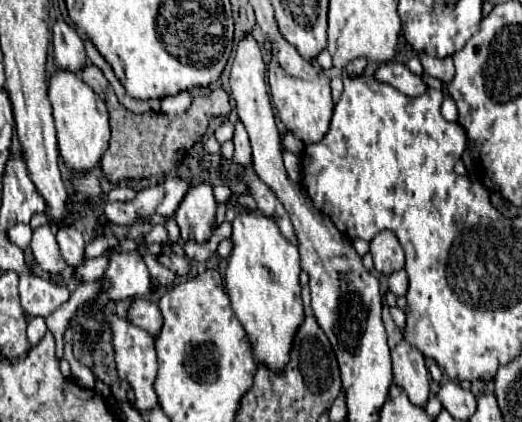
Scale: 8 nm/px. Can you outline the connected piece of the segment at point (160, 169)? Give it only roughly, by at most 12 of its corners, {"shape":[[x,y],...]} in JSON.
{"shape":[[97,66],[81,78],[107,104],[111,184],[179,168],[211,116],[231,112],[215,88],[181,116],[121,108]]}

